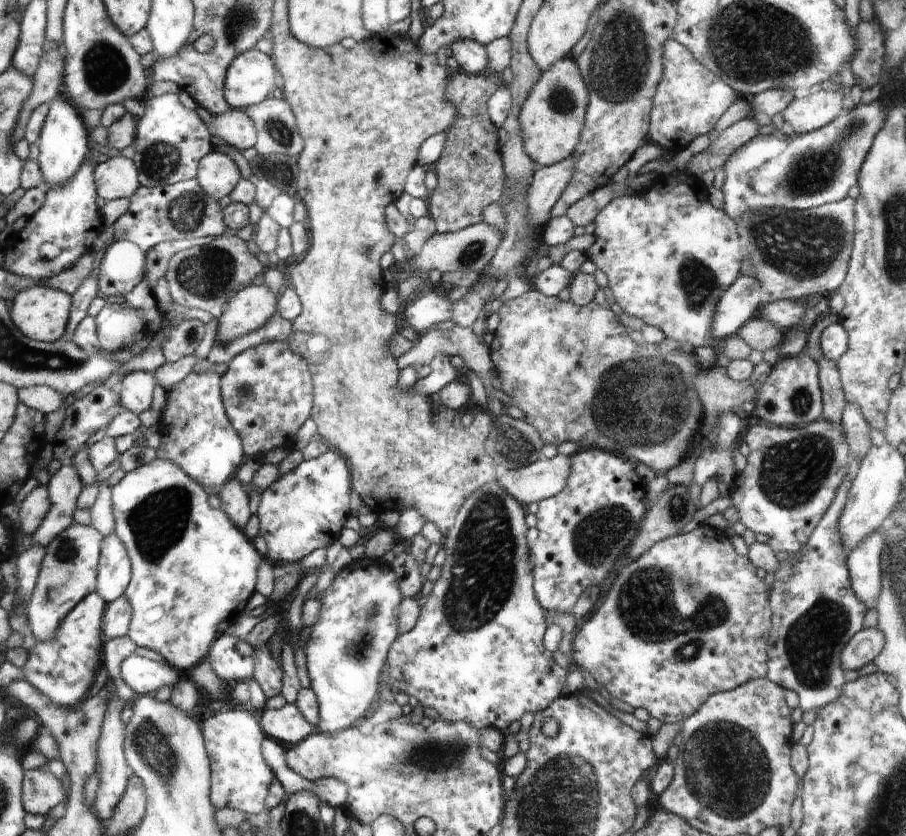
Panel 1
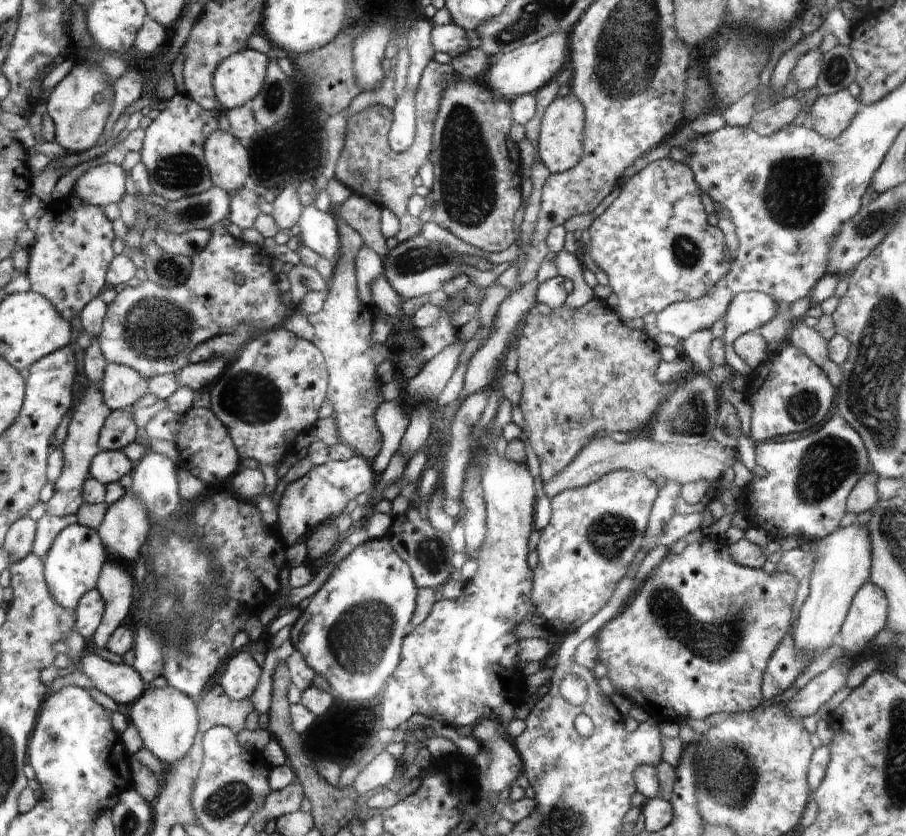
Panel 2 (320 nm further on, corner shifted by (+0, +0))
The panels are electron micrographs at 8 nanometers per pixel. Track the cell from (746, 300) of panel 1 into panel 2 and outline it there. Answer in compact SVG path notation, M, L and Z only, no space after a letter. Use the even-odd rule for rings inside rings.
M718 281L710 294L706 294L693 301L678 301L671 305L665 306L658 314L657 321L653 332L670 332L676 338L683 341L688 338L694 331L703 328L711 328L712 324L719 318L724 317L727 308L730 306L732 291L725 285L724 281Z

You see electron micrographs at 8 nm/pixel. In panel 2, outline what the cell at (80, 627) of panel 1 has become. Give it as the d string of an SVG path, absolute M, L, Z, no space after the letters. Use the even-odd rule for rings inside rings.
M97 587L82 596L74 610L77 617L77 632L84 638L90 638L96 632L104 618L105 599Z

